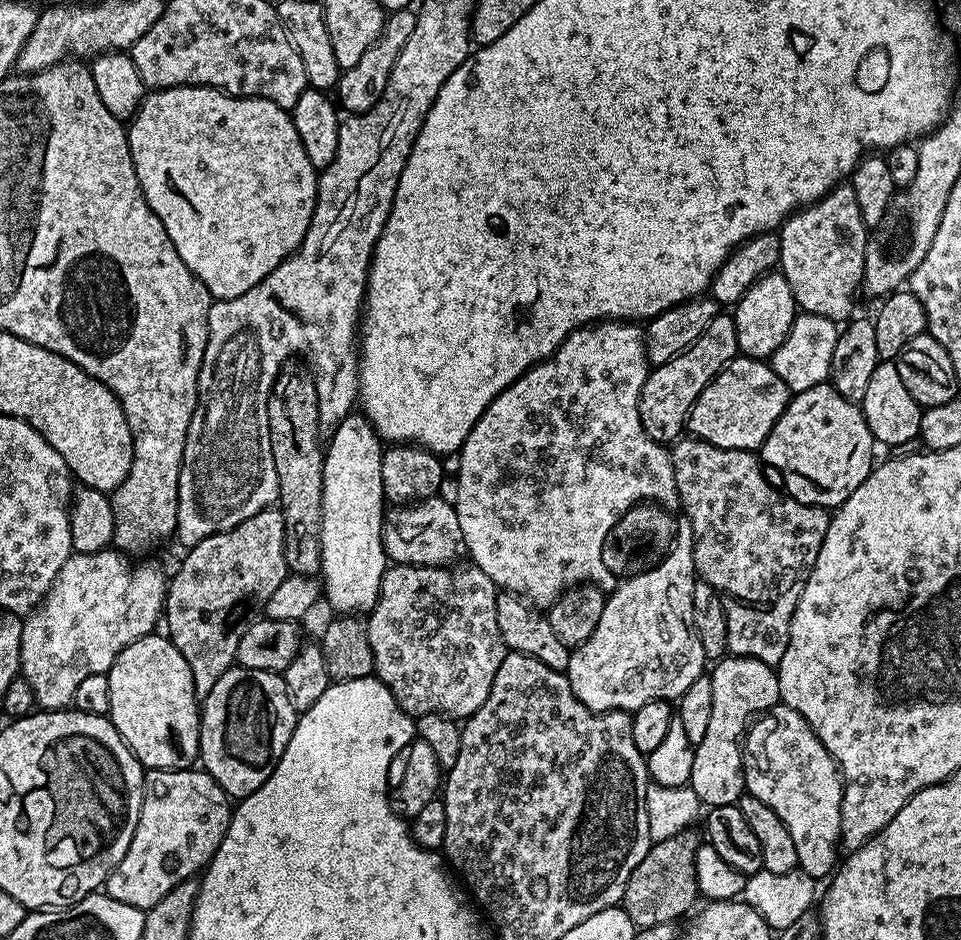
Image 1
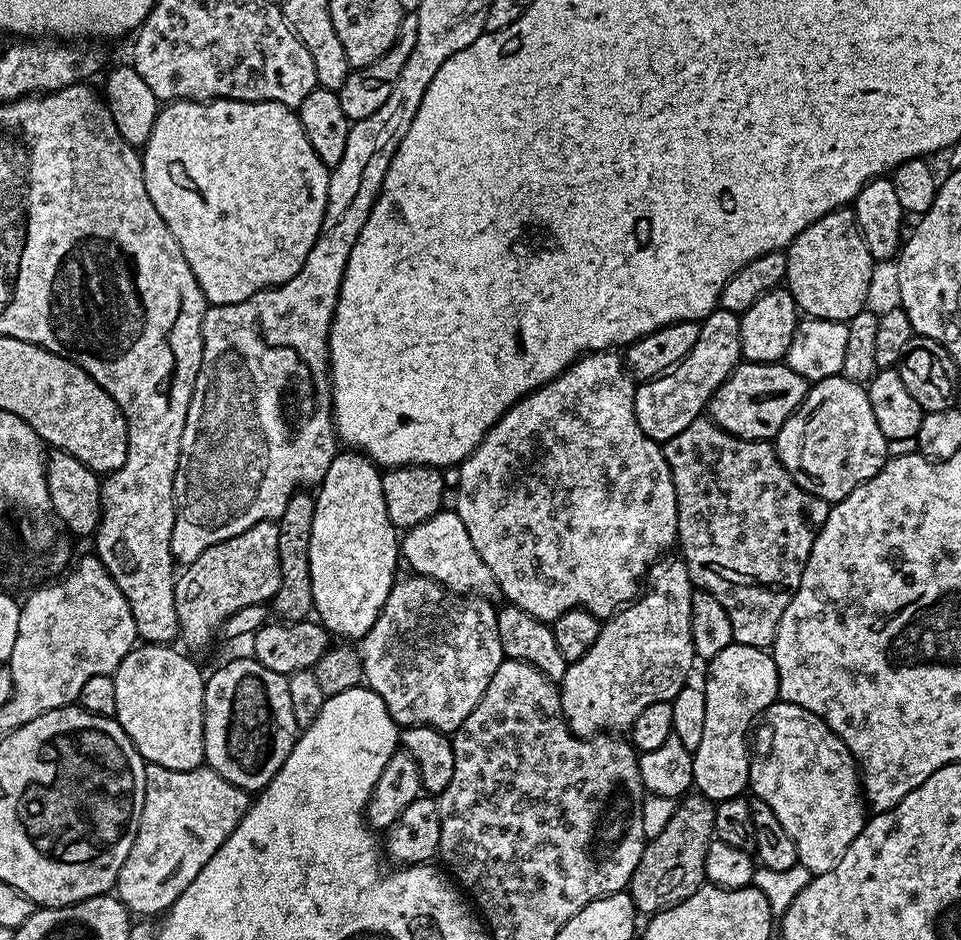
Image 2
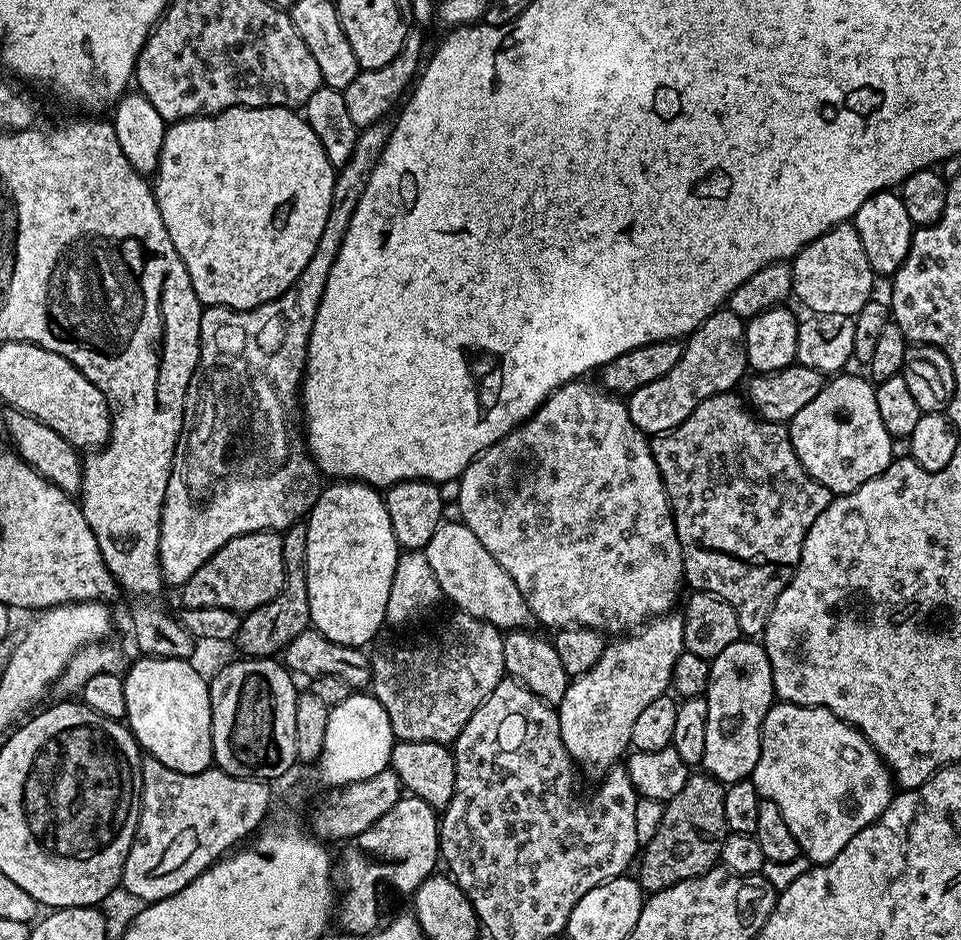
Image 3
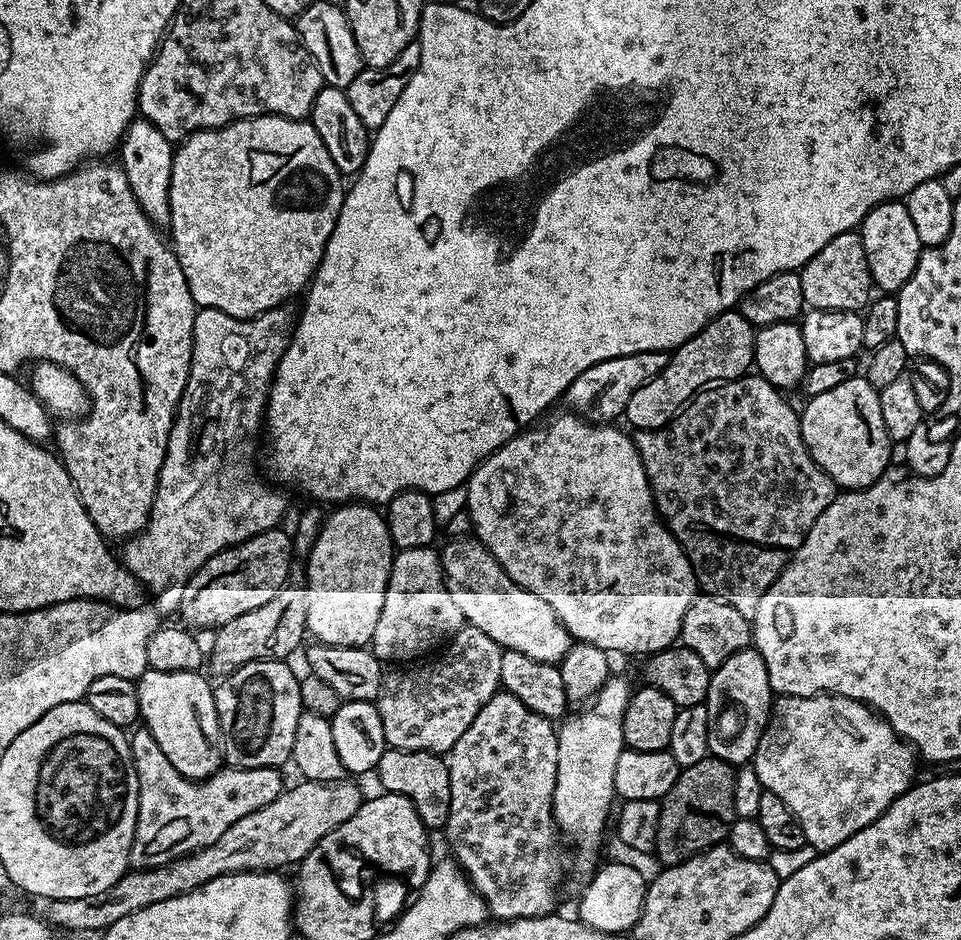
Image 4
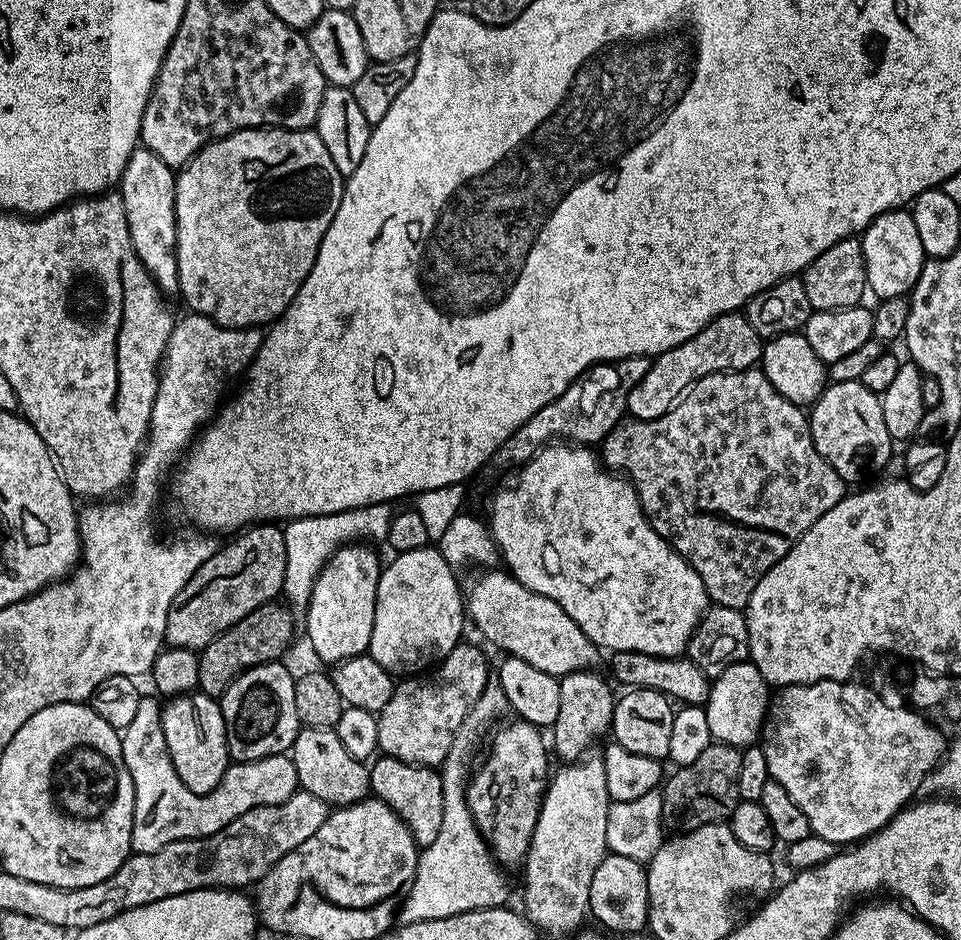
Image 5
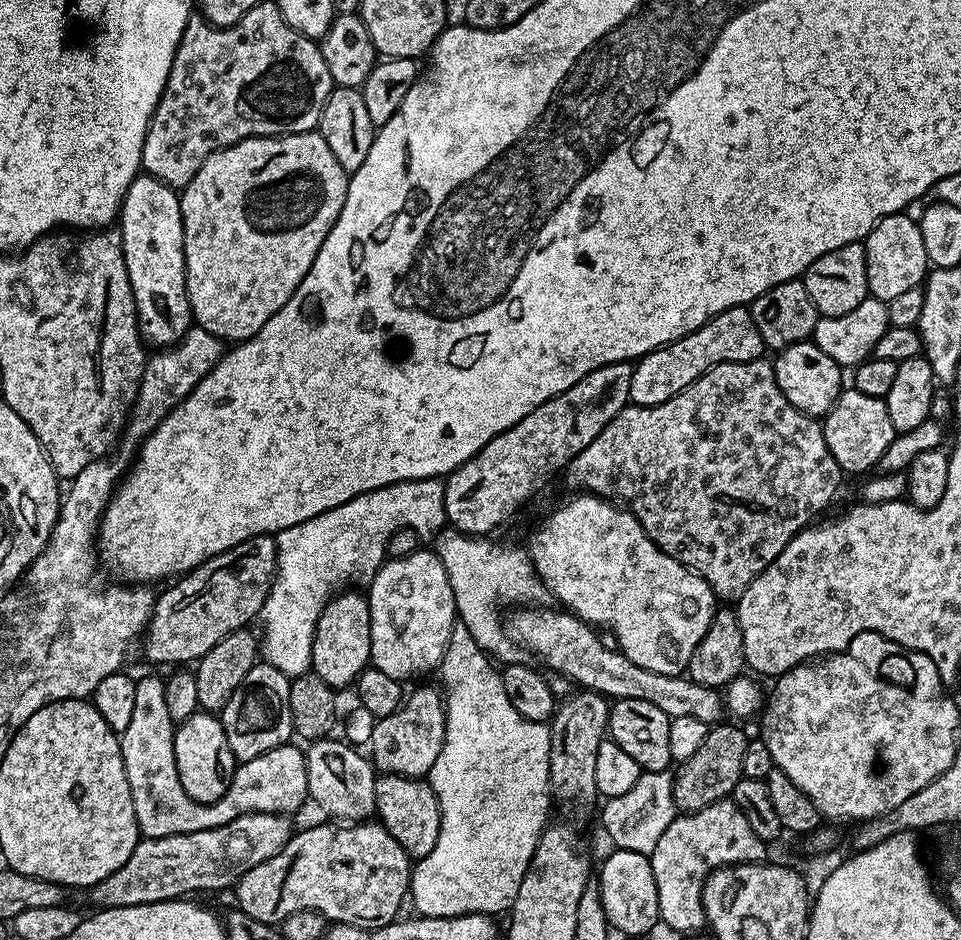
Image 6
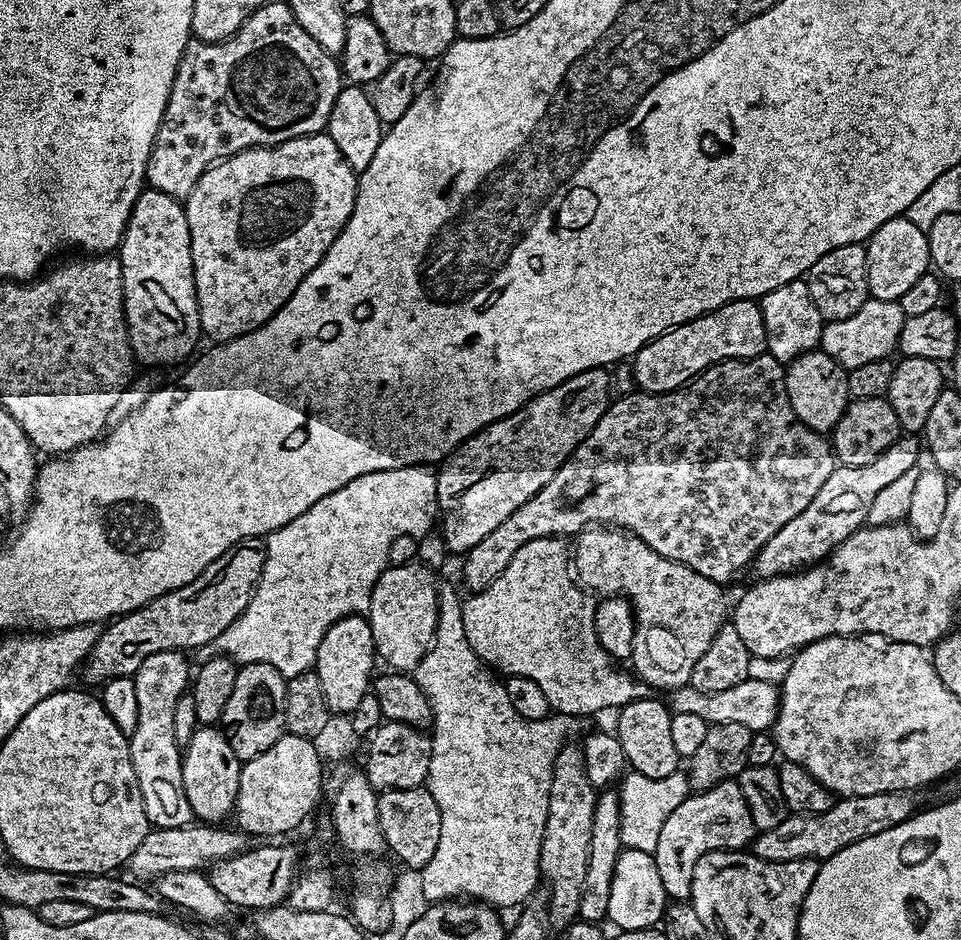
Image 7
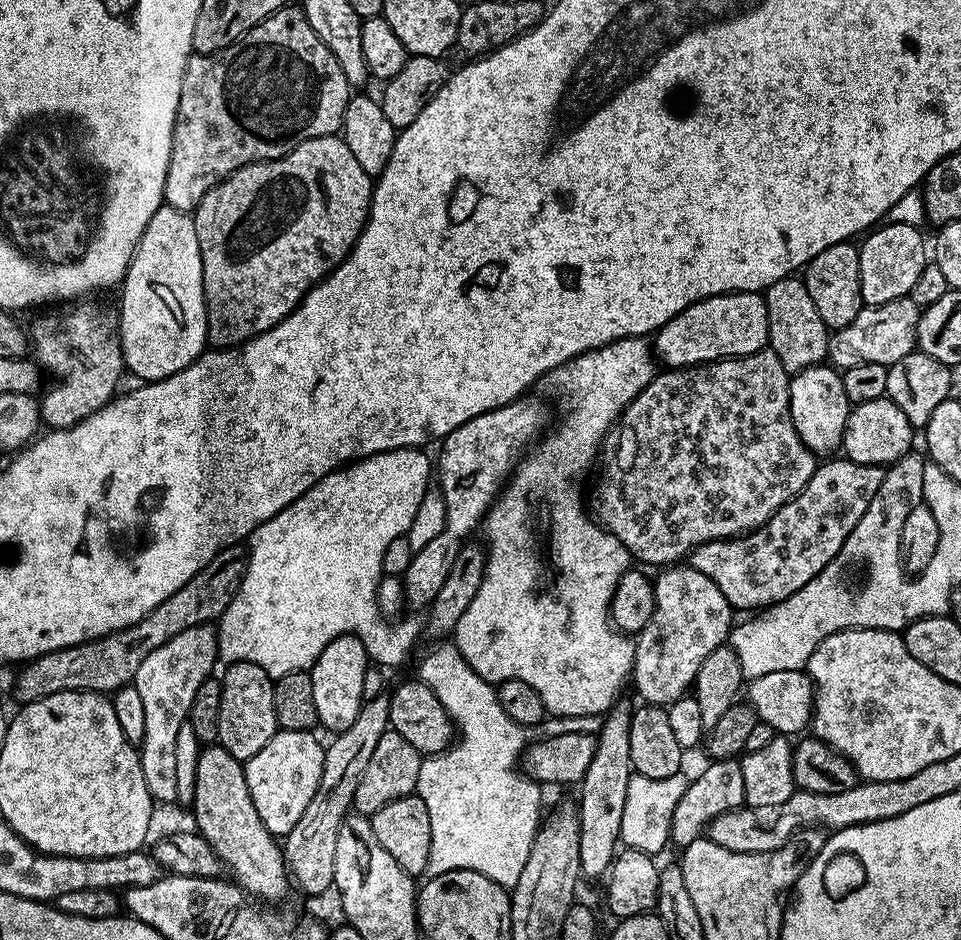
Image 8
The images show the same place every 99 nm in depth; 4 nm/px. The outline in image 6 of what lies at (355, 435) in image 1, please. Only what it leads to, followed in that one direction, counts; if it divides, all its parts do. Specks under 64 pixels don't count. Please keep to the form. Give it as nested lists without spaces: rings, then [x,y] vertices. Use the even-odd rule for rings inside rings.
[[[344,590],[329,600],[328,605],[322,610],[318,618],[318,626],[314,634],[314,646],[312,647],[312,667],[311,671],[322,678],[331,688],[343,690],[344,687],[355,685],[356,679],[365,668],[369,667],[371,658],[371,622],[370,606],[367,595],[360,596],[356,590]]]

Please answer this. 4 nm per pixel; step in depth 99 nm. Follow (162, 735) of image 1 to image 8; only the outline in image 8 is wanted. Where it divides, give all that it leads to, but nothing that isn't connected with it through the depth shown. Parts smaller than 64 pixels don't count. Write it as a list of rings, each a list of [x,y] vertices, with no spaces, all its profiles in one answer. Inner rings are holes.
[[[208,746],[201,751],[200,757],[198,758],[198,778],[196,779],[196,793],[192,799],[191,807],[196,808],[196,824],[195,827],[198,829],[201,836],[206,838],[206,842],[216,853],[220,859],[221,865],[226,866],[232,871],[235,883],[239,887],[243,888],[248,893],[249,897],[255,898],[257,901],[265,902],[264,900],[280,900],[288,892],[288,884],[290,888],[290,873],[288,871],[288,865],[284,858],[281,845],[278,843],[277,837],[272,835],[270,830],[266,830],[266,826],[262,826],[262,818],[258,818],[258,810],[254,810],[254,802],[250,798],[250,790],[246,786],[246,774],[244,773],[244,766],[241,761],[235,760],[232,755],[225,748],[219,746]]]

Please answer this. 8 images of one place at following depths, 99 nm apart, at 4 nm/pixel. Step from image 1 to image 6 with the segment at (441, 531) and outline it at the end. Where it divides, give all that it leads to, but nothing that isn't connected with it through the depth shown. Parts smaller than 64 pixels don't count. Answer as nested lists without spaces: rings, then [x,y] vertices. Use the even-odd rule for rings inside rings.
[[[541,606],[517,607],[515,611],[513,611],[516,613],[510,618],[507,617],[506,631],[508,635],[520,645],[525,653],[533,652],[533,654],[541,660],[539,663],[543,665],[545,669],[553,668],[556,674],[564,677],[573,685],[590,692],[598,692],[601,696],[611,698],[613,701],[638,698],[638,702],[651,702],[653,706],[658,706],[658,710],[662,710],[662,714],[666,714],[669,720],[673,720],[674,718],[698,718],[698,722],[712,726],[721,719],[722,696],[717,689],[696,684],[683,675],[671,676],[670,674],[654,674],[654,670],[642,670],[642,666],[634,666],[634,662],[630,662],[630,658],[626,658],[623,652],[612,646],[607,648],[607,646],[596,637],[597,629],[593,627],[591,623],[588,625],[587,622],[584,621],[587,619],[581,618],[579,615],[573,614],[567,610],[555,612],[552,608],[540,607]]]

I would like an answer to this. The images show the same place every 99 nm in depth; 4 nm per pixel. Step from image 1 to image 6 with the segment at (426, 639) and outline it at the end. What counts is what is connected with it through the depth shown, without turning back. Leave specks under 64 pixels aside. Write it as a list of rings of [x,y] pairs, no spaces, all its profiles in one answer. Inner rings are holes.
[[[436,688],[414,689],[409,696],[407,693],[403,697],[394,714],[377,719],[370,745],[370,759],[381,773],[424,778],[434,766],[438,754],[442,754],[442,742],[446,738],[446,700],[441,689]]]

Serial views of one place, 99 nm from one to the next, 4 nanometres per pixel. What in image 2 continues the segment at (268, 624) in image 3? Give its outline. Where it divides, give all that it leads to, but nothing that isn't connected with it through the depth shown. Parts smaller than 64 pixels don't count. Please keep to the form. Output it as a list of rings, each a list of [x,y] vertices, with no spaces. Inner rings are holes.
[[[308,490],[294,492],[286,510],[278,521],[278,558],[280,559],[280,589],[274,597],[274,612],[281,621],[307,621],[313,615],[312,583],[310,582],[310,530],[314,530],[313,493]]]

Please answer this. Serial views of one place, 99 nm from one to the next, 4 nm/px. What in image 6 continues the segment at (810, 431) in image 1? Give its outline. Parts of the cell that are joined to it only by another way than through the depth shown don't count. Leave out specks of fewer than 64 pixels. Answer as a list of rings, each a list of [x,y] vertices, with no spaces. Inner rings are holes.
[[[854,387],[841,391],[840,397],[834,402],[828,415],[823,417],[822,427],[826,446],[845,473],[871,473],[875,469],[872,467],[887,454],[892,439],[897,439],[898,436],[890,422],[890,414],[883,399],[879,396],[862,394]]]

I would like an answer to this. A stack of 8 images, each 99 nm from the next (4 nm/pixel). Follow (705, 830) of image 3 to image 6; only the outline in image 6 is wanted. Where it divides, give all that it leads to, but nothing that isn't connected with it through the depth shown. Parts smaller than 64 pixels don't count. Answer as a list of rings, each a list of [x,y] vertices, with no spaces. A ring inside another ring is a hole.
[[[724,723],[709,727],[706,739],[702,741],[702,746],[698,746],[698,751],[692,757],[679,761],[675,769],[672,778],[674,802],[681,813],[697,812],[714,802],[729,799],[734,786],[743,777],[742,754],[746,754],[749,733],[738,728],[737,723]]]

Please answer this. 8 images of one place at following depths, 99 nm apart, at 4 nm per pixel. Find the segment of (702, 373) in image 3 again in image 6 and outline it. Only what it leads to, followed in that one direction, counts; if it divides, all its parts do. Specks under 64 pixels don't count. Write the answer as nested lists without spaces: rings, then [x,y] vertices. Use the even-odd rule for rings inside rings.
[[[747,307],[731,308],[714,319],[707,320],[698,330],[686,334],[661,348],[655,348],[650,354],[641,356],[632,364],[629,401],[643,408],[658,406],[686,386],[690,386],[706,370],[726,362],[746,362],[758,360],[765,355],[762,334],[754,326],[754,318]]]

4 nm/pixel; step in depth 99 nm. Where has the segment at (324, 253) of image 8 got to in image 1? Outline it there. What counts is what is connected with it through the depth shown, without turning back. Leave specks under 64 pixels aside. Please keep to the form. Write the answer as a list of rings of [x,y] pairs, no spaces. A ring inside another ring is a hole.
[[[158,88],[149,91],[140,104],[135,116],[126,128],[128,145],[134,162],[134,170],[138,174],[138,182],[142,186],[142,194],[158,214],[162,226],[166,226],[166,234],[170,234],[170,242],[174,242],[174,250],[178,250],[178,258],[186,262],[186,266],[206,286],[208,293],[216,300],[238,298],[238,294],[246,294],[266,274],[275,270],[288,256],[293,256],[306,238],[306,230],[310,230],[316,205],[316,182],[318,170],[306,158],[306,149],[302,147],[302,138],[298,138],[298,130],[294,130],[289,109],[279,108],[274,102],[261,100],[255,96],[230,96],[218,88]]]

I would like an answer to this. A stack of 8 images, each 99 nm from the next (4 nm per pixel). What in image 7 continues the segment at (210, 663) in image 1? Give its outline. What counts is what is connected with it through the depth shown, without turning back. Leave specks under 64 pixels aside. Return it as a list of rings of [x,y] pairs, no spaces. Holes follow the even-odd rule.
[[[260,538],[243,540],[226,550],[226,554],[214,558],[214,562],[194,578],[194,582],[170,590],[146,606],[113,619],[92,647],[92,653],[83,665],[82,676],[92,684],[103,686],[114,678],[135,677],[150,654],[187,653],[188,648],[204,648],[207,644],[209,647],[218,634],[222,634],[222,630],[226,630],[226,626],[246,610],[262,574],[264,545],[265,541]]]

